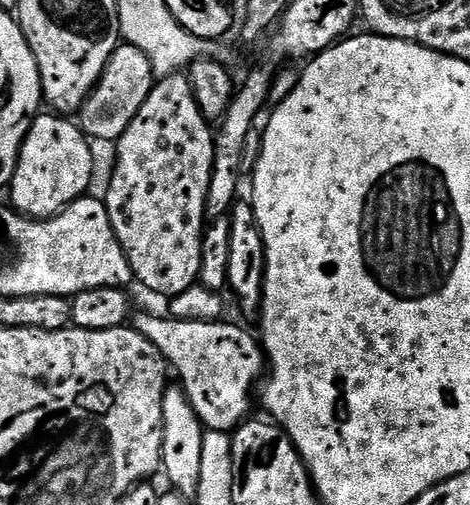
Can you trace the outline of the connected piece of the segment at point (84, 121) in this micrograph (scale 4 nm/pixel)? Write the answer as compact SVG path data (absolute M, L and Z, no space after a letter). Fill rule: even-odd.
M128 44L118 45L111 56L103 76L98 80L97 87L89 93L89 98L79 111L79 125L90 139L109 140L116 142L127 132L131 120L143 108L147 96L155 85L151 60L139 48Z

